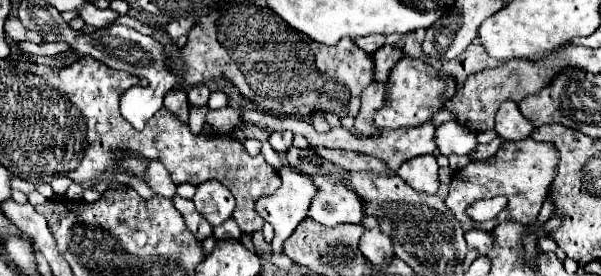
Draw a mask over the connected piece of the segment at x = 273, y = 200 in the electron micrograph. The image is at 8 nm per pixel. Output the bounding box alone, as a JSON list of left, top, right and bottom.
[256,167,316,253]

